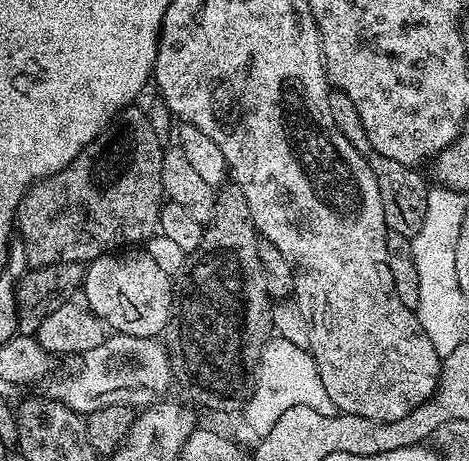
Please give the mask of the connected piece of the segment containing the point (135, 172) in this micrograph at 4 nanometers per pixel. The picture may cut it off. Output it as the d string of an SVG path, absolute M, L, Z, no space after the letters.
M138 105L118 112L110 124L83 149L64 169L46 179L37 180L18 202L16 231L26 250L26 262L31 268L57 263L83 265L102 255L126 249L129 243L145 244L158 231L158 210L162 208L164 180L160 177L164 142L151 116Z

